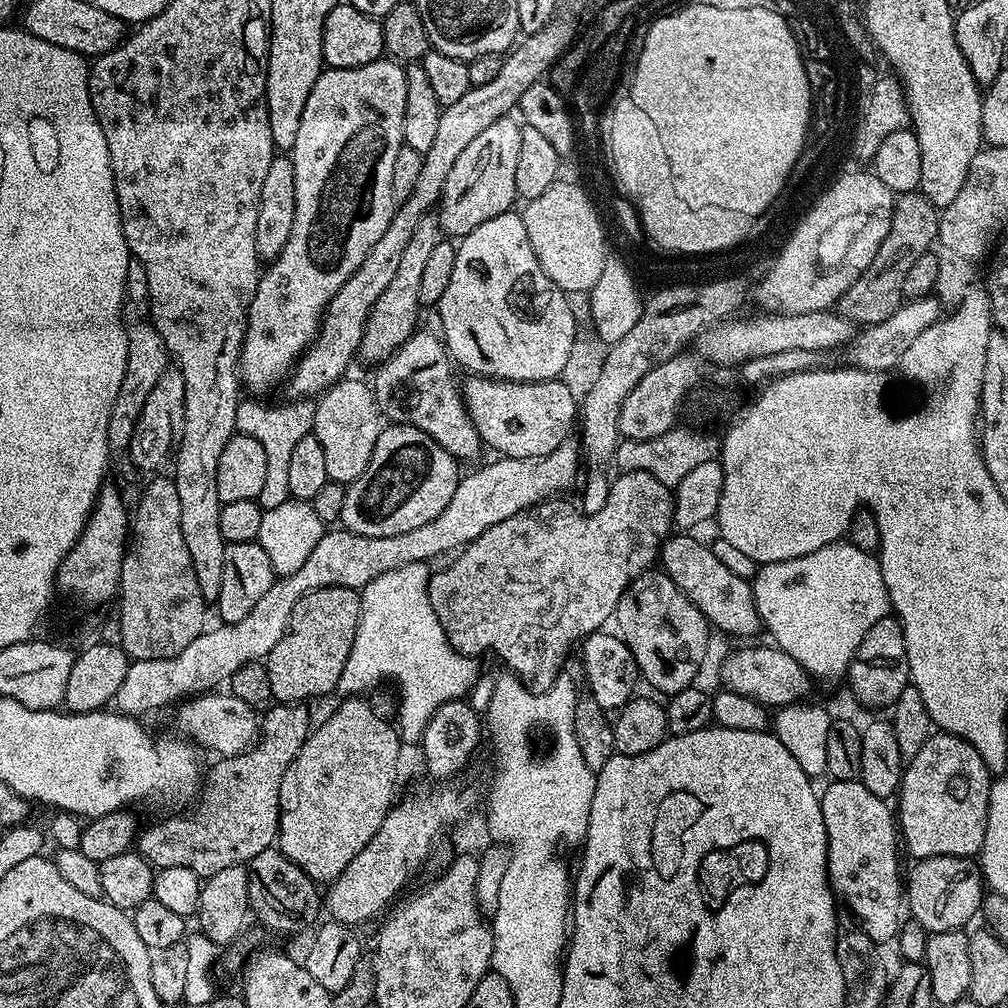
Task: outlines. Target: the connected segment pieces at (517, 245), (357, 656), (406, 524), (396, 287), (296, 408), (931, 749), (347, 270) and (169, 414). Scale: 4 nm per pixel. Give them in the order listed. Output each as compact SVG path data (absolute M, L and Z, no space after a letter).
M516 210L498 214L498 218L490 218L490 222L482 222L478 230L470 230L470 234L456 244L454 270L438 311L439 331L451 359L457 365L460 363L465 373L490 376L494 380L538 382L559 378L576 336L574 315L566 306L564 292L554 286L554 282L546 278L542 266L538 266L534 246L530 246L530 237L526 234L526 222Z
M427 563L407 564L398 566L398 570L386 570L386 574L378 574L378 578L371 580L362 589L358 634L354 634L350 658L346 658L342 678L336 687L336 692L341 697L356 698L379 689L383 680L393 680L400 687L398 707L394 712L394 727L400 733L401 741L405 745L413 746L419 745L420 739L424 737L426 726L438 706L451 700L465 699L469 695L467 692L476 684L477 661L453 650L442 630L442 622L438 622L438 614L434 614L434 606L430 606L429 575L430 568Z
M389 423L381 427L378 442L374 442L374 454L370 454L366 470L353 484L347 485L340 515L343 527L363 536L393 536L406 534L406 530L415 530L417 526L426 526L426 522L434 522L434 518L446 510L450 498L454 498L454 490L462 475L461 469L456 469L456 464L457 457L438 446L430 434L414 426Z
M432 214L424 216L422 222L418 222L418 230L414 230L414 235L410 237L410 242L406 245L394 278L386 286L386 290L382 290L378 302L374 302L374 306L370 310L358 353L361 361L369 360L372 366L379 365L389 356L393 356L396 348L402 346L402 342L406 342L406 338L410 338L412 333L417 331L416 315L422 311L422 305L418 298L418 286L426 267L426 261L430 259L434 246L438 246L441 239L439 219Z
M250 398L241 399L238 410L235 411L235 428L239 435L257 439L266 455L266 481L262 486L257 504L266 509L280 506L290 498L288 485L289 463L291 453L299 439L313 433L316 403L308 398L288 400L286 404L268 408L262 404L253 404Z
M937 731L932 735L926 742L926 746L922 746L922 750L918 750L918 754L914 754L905 763L904 776L900 779L900 790L898 793L898 801L900 800L900 812L898 808L898 836L902 841L903 847L904 844L908 847L908 852L912 855L912 858L925 860L935 856L975 857L982 846L982 838L986 838L986 814L988 813L993 779L993 773L989 772L986 762L982 762L982 754L978 754L978 750L974 750L974 746L970 746L970 742L966 742L957 736L951 736L948 732Z
M381 58L370 62L366 66L357 68L329 68L325 67L320 73L318 82L314 82L314 90L310 98L306 98L306 110L302 110L302 122L298 126L298 134L294 138L294 146L290 159L294 166L294 194L296 195L296 213L294 214L294 230L290 230L290 238L278 259L271 261L263 269L260 281L256 287L256 297L248 308L248 329L244 335L244 345L240 351L240 378L245 389L252 392L268 392L289 379L290 373L297 360L303 356L309 344L316 338L320 330L320 321L324 318L324 311L328 304L342 290L342 282L362 266L362 258L370 254L374 242L386 234L386 226L390 226L394 201L392 198L392 178L394 175L394 157L404 143L404 111L406 110L406 71L397 61L391 58Z
M169 366L162 370L154 390L146 397L142 406L142 414L138 414L138 422L134 426L132 441L128 447L128 455L141 473L156 474L164 463L173 459L177 444L180 443L186 422L186 382L182 378L182 370Z

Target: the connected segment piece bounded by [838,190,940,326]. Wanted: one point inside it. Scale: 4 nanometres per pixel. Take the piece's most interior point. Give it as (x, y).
(879, 291)

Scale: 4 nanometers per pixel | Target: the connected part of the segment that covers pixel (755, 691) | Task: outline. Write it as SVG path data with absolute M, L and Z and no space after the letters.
M767 646L768 648L740 648L732 652L720 664L720 680L725 689L737 692L742 696L767 706L772 710L779 710L788 705L795 705L803 701L804 695L814 685L813 677L808 675L790 654L786 654L781 648Z

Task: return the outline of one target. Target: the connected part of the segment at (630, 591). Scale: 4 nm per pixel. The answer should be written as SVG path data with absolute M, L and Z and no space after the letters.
M649 570L633 580L618 602L614 624L617 624L615 627L619 635L634 654L634 662L638 666L643 683L648 683L650 687L664 692L663 694L681 692L683 688L691 688L697 683L696 675L699 674L700 667L704 664L704 655L708 652L710 623L698 606L686 598L663 570Z

